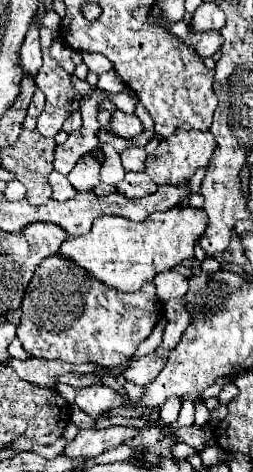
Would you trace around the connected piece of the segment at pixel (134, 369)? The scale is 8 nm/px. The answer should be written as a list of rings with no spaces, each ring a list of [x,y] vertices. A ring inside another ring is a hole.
[[[152,351],[150,355],[138,357],[124,371],[124,379],[144,387],[144,385],[148,385],[150,381],[154,381],[158,377],[158,373],[162,371],[162,367],[164,367],[166,361],[168,361],[168,351]]]

